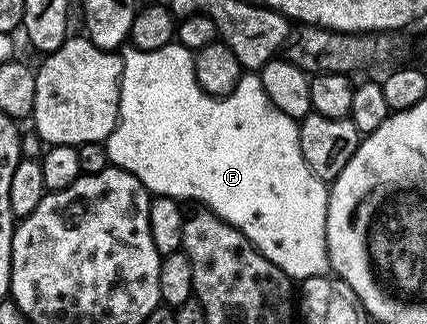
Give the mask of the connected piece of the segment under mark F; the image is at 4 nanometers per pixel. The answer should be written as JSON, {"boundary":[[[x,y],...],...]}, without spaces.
{"boundary":[[[172,43],[157,51],[128,52],[123,57],[119,92],[119,124],[106,139],[108,162],[134,173],[152,195],[204,201],[210,212],[242,231],[260,253],[292,279],[322,277],[329,269],[327,254],[328,186],[305,163],[299,146],[299,127],[265,95],[261,79],[247,71],[231,93],[214,99],[195,82],[192,50]]]}

